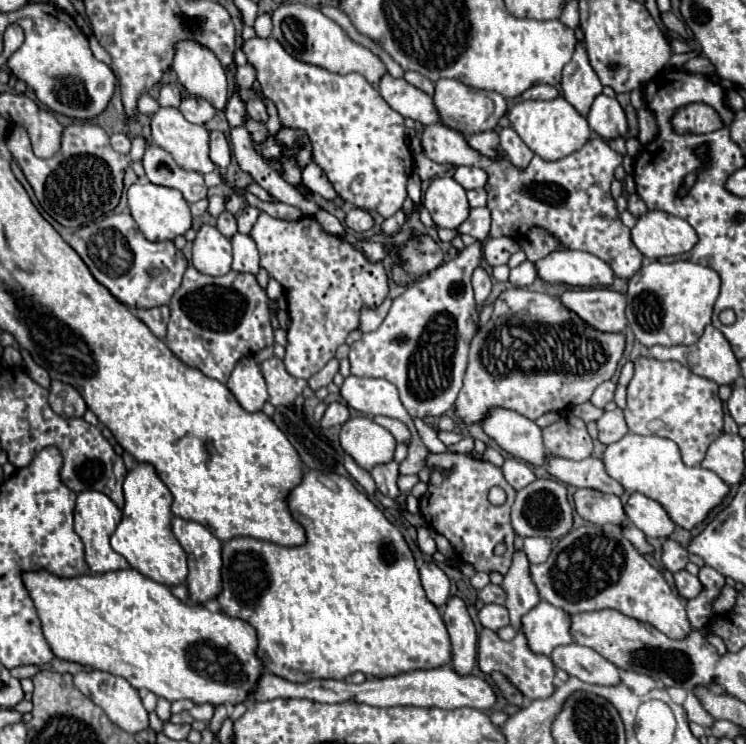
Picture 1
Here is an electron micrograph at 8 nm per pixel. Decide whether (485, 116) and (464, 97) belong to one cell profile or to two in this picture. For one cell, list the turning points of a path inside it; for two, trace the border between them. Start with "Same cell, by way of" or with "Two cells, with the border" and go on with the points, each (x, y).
Same cell, by way of (475, 107)

